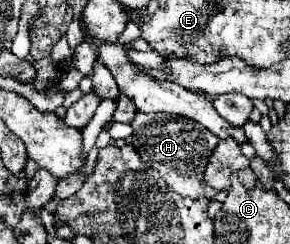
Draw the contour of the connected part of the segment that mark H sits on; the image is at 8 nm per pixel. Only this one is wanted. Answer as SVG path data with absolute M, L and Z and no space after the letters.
M137 113L133 123L133 135L131 135L131 145L139 151L141 159L157 169L161 173L161 177L165 179L165 183L175 189L179 195L197 199L197 197L207 197L211 199L217 191L213 187L207 187L207 183L203 181L203 171L205 165L209 161L211 151L215 149L215 145L219 143L219 139L207 131L201 123L195 123L191 119L183 119L183 117L175 117L175 115L145 115L145 113Z

